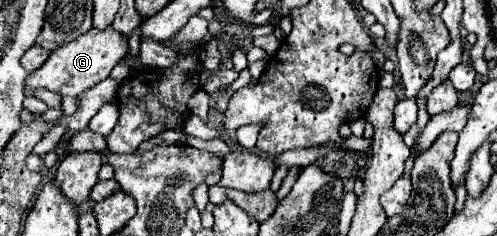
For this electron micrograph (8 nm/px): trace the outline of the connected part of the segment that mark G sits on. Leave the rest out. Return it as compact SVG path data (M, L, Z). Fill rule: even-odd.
M111 26L107 30L91 28L77 40L55 48L51 52L51 56L47 58L47 62L41 68L37 68L33 74L27 76L25 90L31 92L37 88L45 88L45 90L57 92L61 96L81 96L85 90L93 88L101 80L109 78L109 72L121 60L121 56L125 56L125 52L127 52L125 38L119 32L115 32Z

